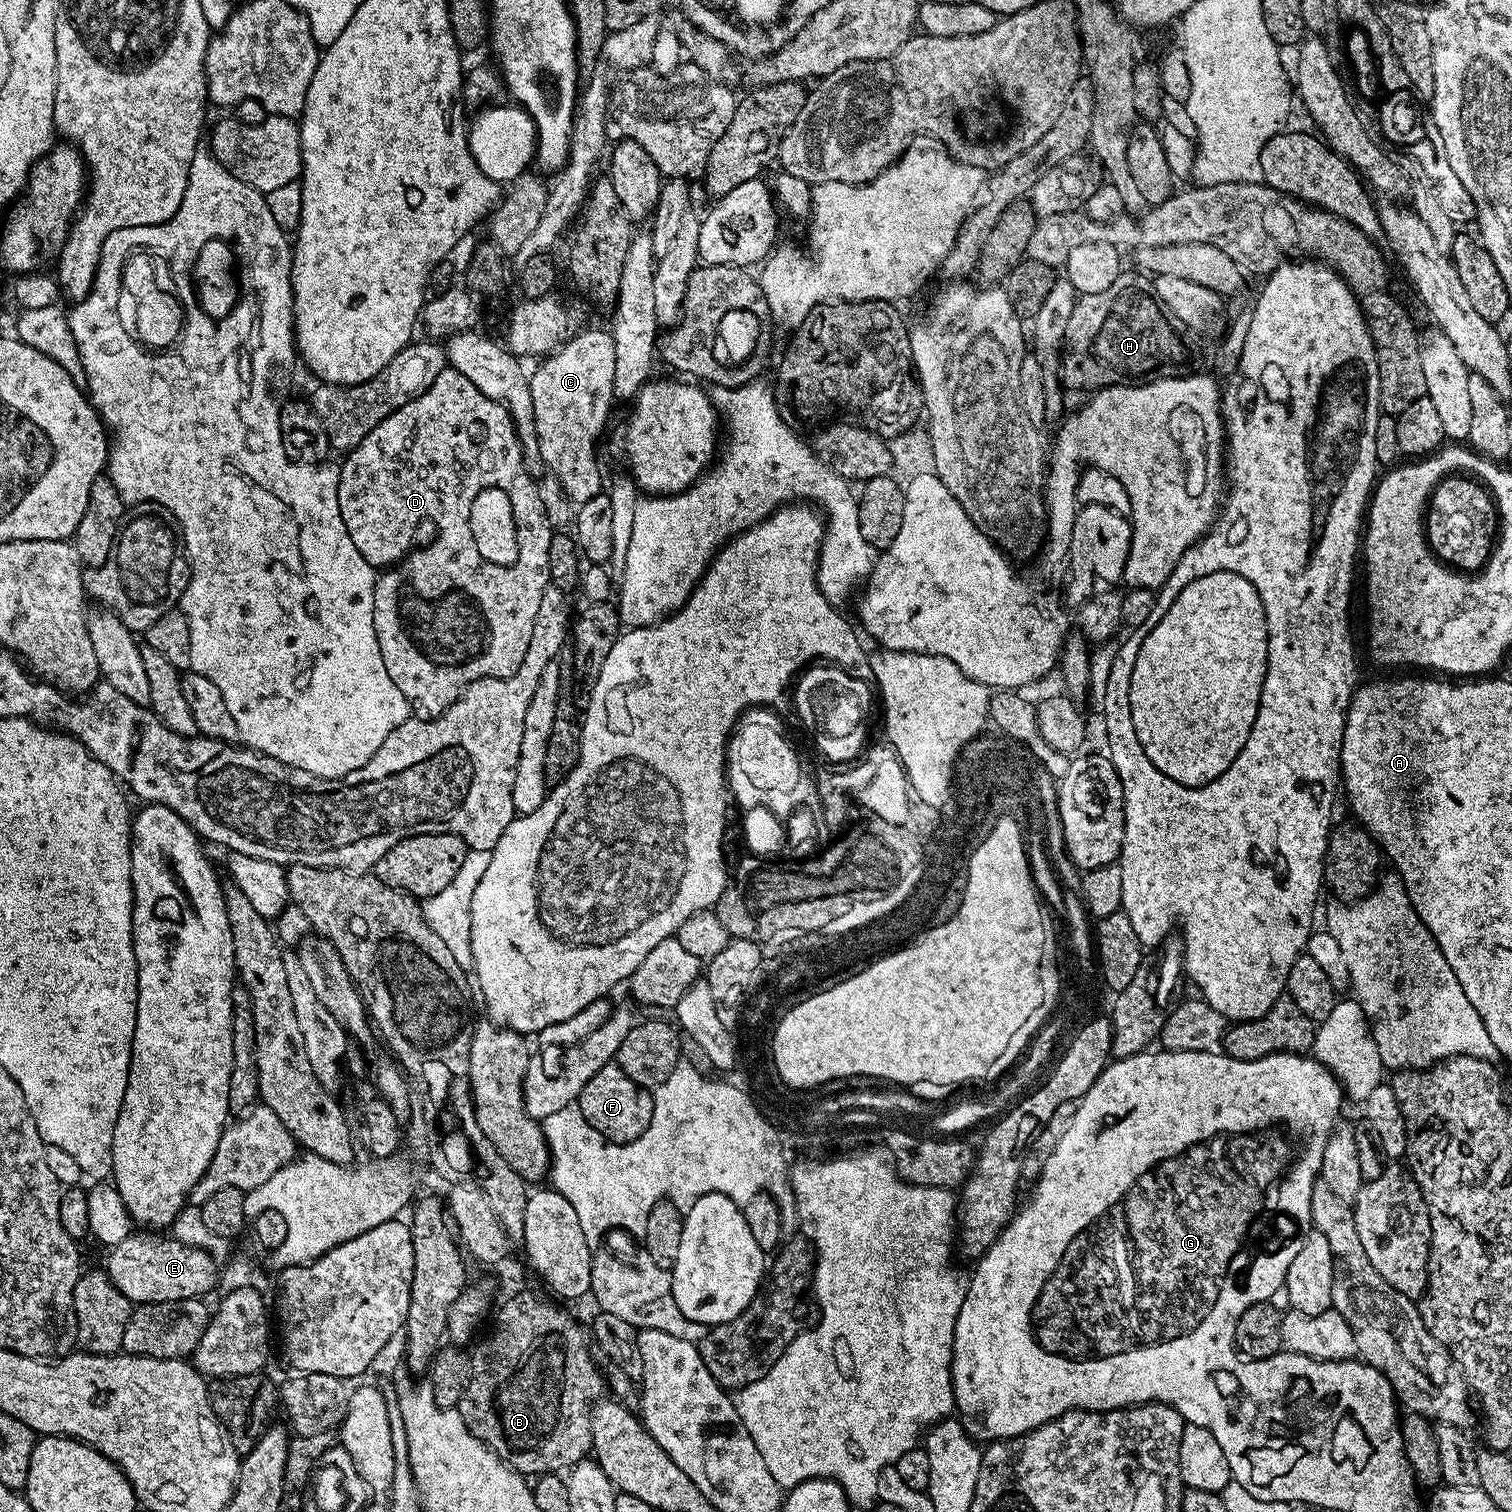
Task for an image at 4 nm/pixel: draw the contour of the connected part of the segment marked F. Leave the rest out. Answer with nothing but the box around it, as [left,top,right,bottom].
[578,1064,656,1145]

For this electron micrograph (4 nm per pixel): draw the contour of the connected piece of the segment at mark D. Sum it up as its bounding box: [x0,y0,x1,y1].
[338,370,554,719]

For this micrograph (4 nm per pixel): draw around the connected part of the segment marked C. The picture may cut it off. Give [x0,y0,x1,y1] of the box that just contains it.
[528,328,614,506]

